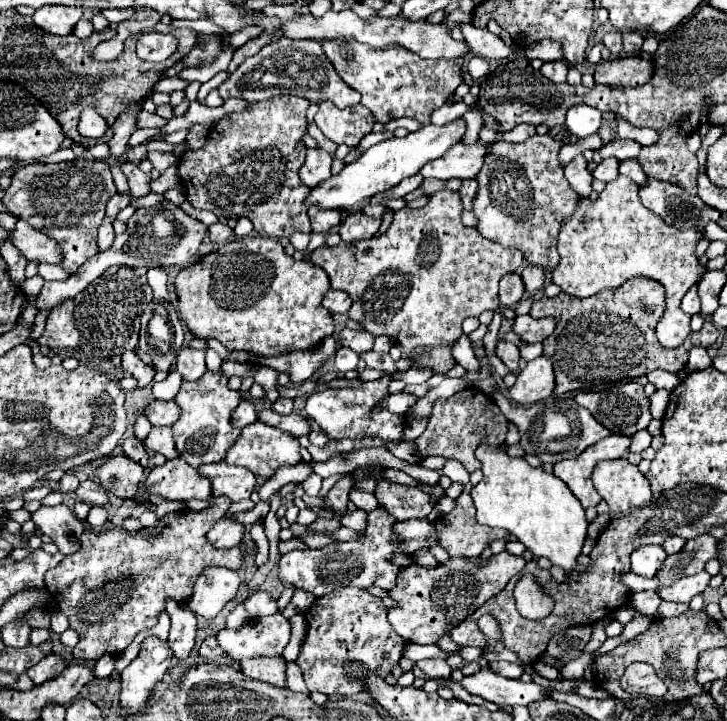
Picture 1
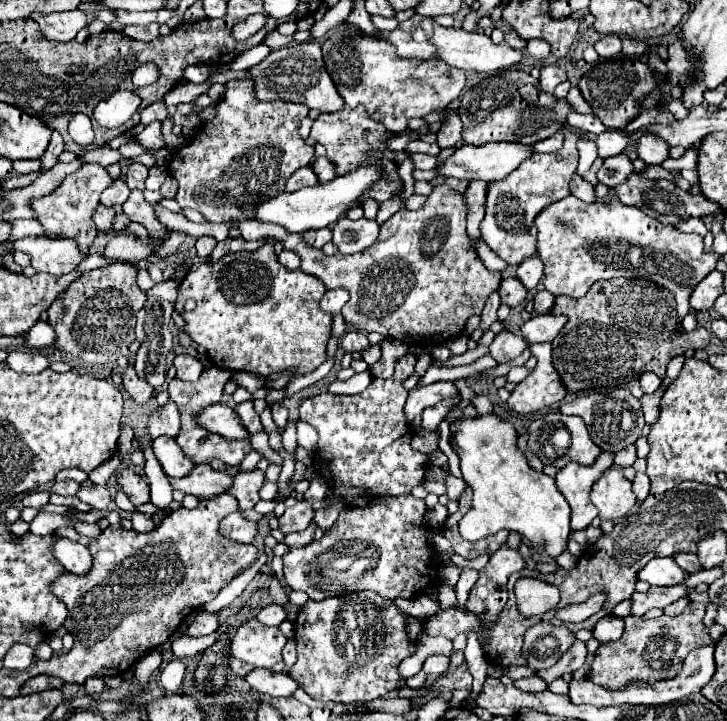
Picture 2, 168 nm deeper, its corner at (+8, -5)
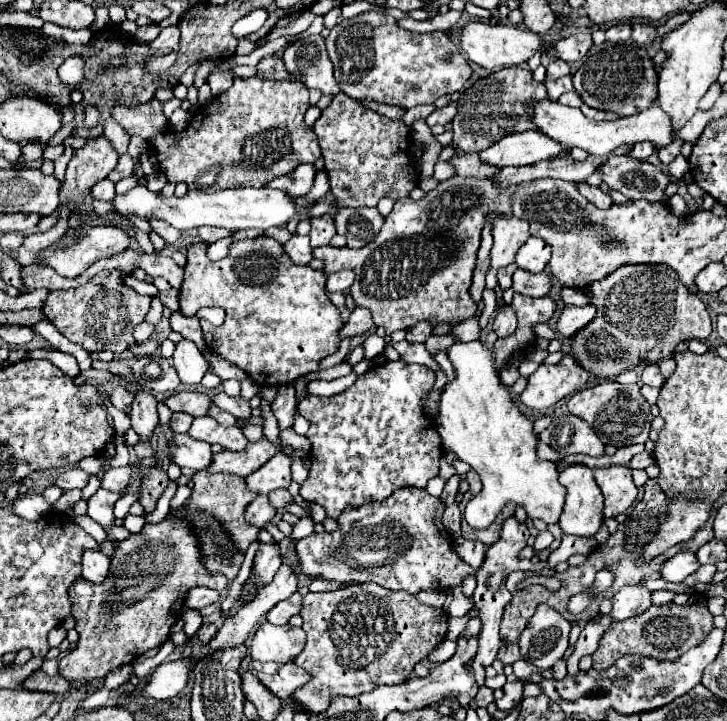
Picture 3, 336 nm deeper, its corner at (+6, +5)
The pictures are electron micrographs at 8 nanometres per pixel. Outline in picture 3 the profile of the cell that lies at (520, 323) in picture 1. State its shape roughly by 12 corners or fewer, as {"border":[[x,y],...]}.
{"border":[[566,307],[556,323],[562,337],[574,337],[594,317],[596,307]]}

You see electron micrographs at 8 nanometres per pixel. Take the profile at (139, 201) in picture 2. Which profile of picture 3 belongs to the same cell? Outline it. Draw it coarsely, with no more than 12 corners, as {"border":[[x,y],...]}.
{"border":[[152,221],[154,229],[168,245],[180,239],[180,231],[164,221]]}

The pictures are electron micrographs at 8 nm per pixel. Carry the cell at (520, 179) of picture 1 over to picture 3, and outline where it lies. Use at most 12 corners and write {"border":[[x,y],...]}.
{"border":[[498,217],[492,227],[494,247],[486,287],[498,285],[498,269],[530,237],[526,221]]}

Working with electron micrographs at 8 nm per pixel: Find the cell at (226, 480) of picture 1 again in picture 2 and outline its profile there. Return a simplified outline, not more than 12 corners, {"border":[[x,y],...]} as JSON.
{"border":[[238,471],[234,485],[226,491],[234,495],[240,509],[256,505],[264,473]]}

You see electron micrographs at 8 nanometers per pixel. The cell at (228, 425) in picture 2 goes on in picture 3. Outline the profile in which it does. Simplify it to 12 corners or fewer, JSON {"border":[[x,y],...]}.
{"border":[[190,391],[168,395],[164,403],[174,413],[206,415],[208,395]]}

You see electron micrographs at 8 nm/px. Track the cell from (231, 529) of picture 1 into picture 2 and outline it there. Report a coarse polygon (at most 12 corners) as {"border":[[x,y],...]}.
{"border":[[236,511],[220,523],[220,535],[238,543],[252,543],[256,523]]}

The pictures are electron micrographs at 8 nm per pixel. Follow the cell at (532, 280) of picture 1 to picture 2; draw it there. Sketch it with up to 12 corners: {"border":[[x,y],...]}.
{"border":[[540,257],[518,265],[516,275],[530,291],[542,279]]}

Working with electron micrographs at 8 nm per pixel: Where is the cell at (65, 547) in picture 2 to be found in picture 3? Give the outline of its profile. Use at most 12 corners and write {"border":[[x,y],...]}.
{"border":[[84,551],[82,577],[104,583],[110,557],[102,551]]}

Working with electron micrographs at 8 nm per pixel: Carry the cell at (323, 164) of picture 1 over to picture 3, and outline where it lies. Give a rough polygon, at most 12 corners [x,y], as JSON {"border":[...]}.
{"border":[[314,165],[266,183],[290,197],[304,197],[314,183]]}

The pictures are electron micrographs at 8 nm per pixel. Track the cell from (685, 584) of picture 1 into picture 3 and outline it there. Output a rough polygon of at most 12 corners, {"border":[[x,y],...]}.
{"border":[[636,585],[612,597],[612,621],[650,607],[650,591]]}

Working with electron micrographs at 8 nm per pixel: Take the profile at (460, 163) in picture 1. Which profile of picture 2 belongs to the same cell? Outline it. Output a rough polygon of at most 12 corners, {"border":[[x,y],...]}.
{"border":[[462,145],[436,171],[464,181],[504,179],[532,147]]}

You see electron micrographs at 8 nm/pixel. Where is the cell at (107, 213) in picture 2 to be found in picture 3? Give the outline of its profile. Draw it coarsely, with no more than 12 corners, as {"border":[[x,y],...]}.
{"border":[[110,179],[96,183],[90,191],[94,199],[110,201],[114,183]]}

